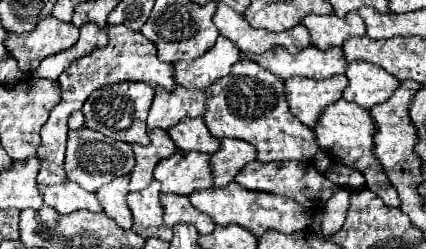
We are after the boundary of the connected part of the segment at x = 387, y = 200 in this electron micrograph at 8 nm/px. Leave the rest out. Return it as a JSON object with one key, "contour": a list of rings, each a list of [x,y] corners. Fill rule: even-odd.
{"contour":[[[377,187],[375,193],[383,199],[385,205],[389,207],[399,207],[399,199],[397,199],[397,191],[393,187]]]}

